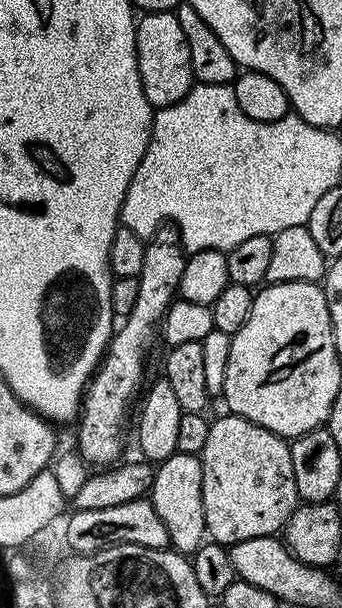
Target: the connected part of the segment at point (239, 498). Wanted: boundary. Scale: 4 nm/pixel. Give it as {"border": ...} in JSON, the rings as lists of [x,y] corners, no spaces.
{"border":[[[225,413],[225,418],[213,421],[210,436],[202,455],[202,508],[206,516],[207,537],[221,546],[230,547],[254,536],[276,536],[283,531],[288,517],[298,505],[294,488],[294,464],[290,464],[290,445],[279,434],[237,414]]]}

